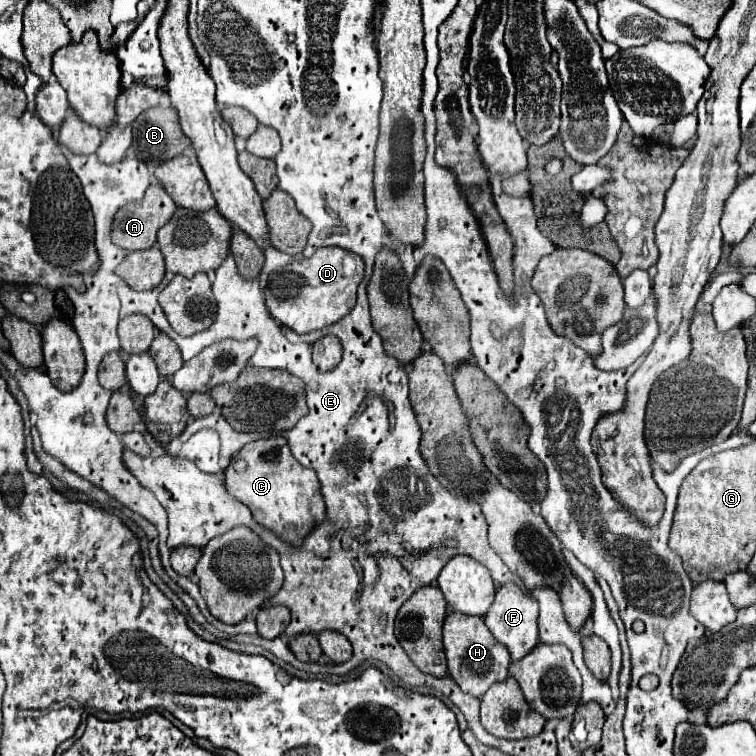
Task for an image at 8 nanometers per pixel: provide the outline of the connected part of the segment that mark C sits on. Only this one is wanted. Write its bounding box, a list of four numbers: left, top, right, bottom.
[226,437,324,545]

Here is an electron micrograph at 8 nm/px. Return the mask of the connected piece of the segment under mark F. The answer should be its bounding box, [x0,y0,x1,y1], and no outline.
[486,583,538,661]

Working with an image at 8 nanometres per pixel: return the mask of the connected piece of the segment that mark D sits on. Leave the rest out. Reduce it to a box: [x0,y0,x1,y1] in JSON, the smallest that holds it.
[264,247,364,335]

